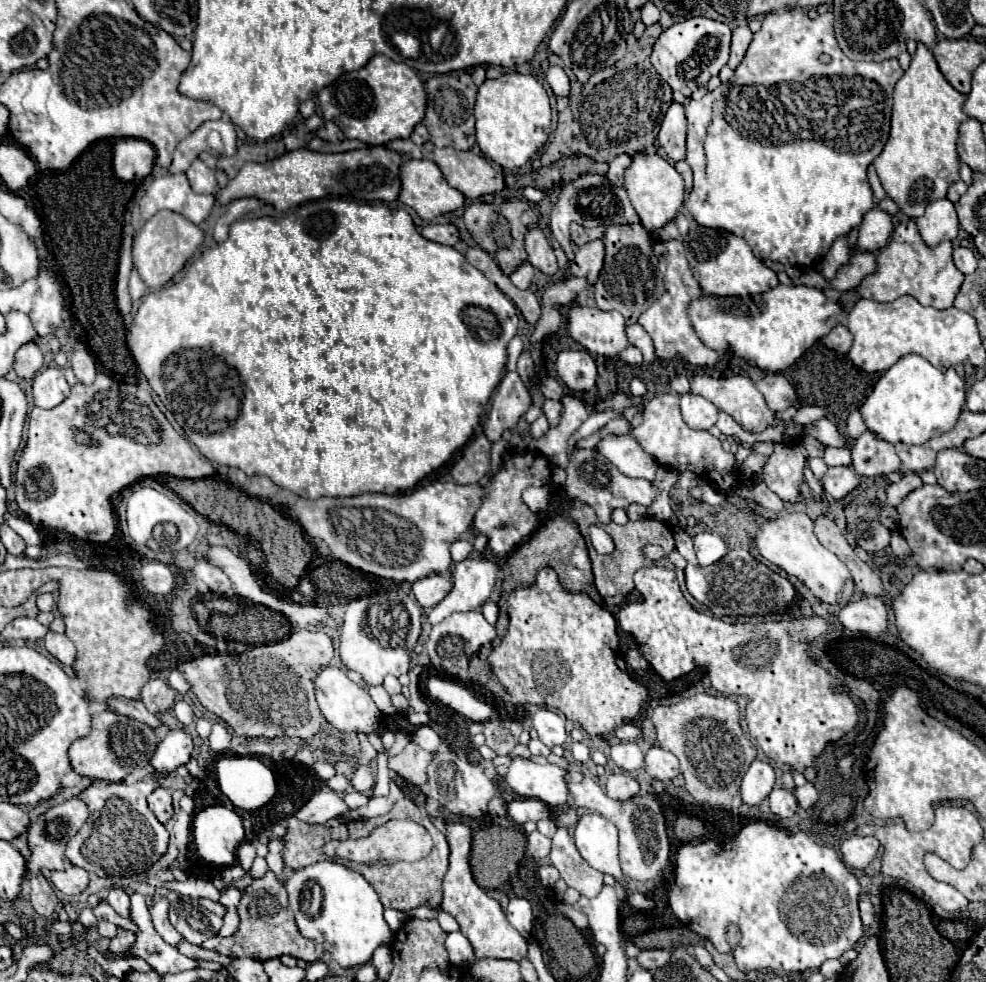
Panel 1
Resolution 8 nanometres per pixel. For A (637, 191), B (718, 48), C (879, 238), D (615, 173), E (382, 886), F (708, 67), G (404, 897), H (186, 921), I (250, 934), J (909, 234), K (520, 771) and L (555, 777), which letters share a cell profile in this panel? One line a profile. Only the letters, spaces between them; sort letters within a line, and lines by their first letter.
A
B F
C
D
E G
H
I
J
K L

